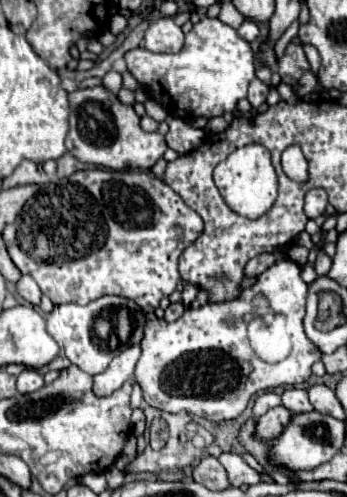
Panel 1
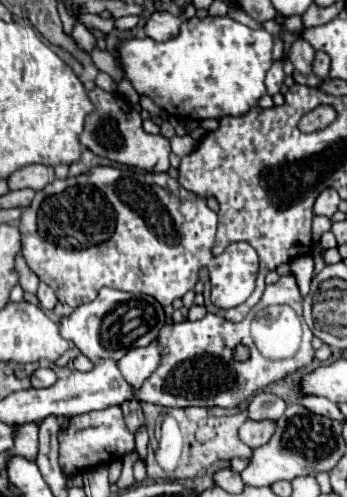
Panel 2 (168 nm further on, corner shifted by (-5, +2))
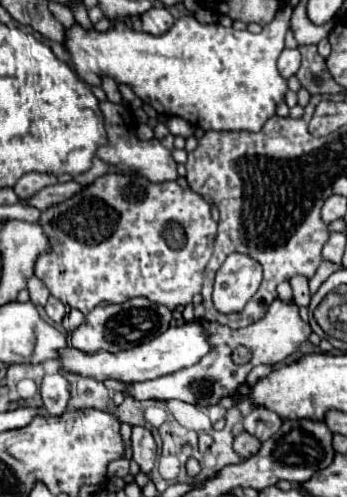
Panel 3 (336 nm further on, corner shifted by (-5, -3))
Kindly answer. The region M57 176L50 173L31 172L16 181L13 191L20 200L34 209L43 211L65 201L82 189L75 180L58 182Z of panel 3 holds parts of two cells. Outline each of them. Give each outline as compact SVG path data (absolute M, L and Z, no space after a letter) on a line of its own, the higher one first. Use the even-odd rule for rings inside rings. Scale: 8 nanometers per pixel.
M31 172L19 178L12 188L20 200L25 200L33 196L34 193L38 193L41 189L56 185L57 178L57 176L50 173Z
M70 180L67 183L57 182L56 185L48 186L41 189L38 193L34 193L33 196L25 199L24 203L31 208L43 211L51 207L51 205L65 201L81 189L82 185L76 183L75 180Z

